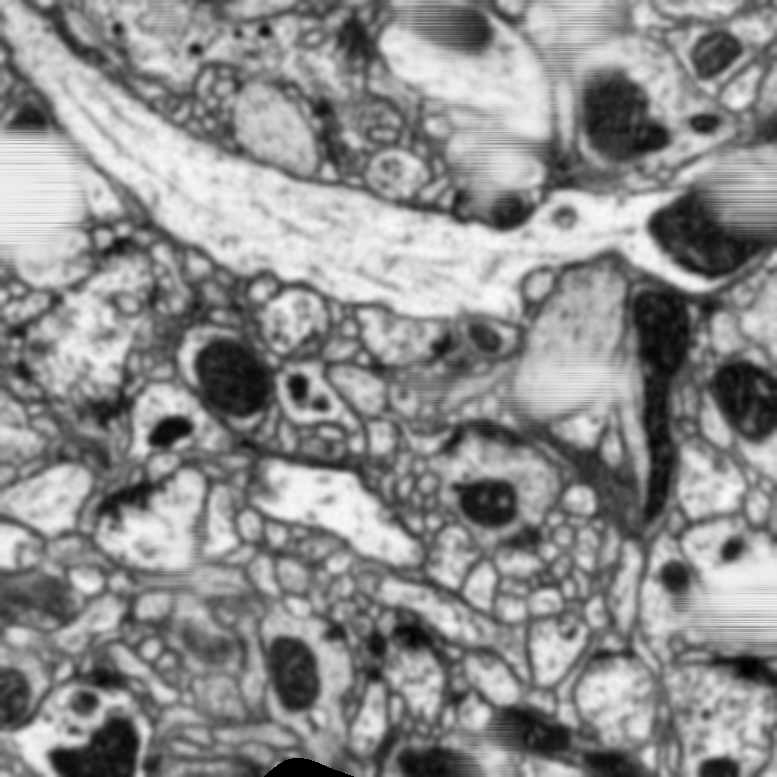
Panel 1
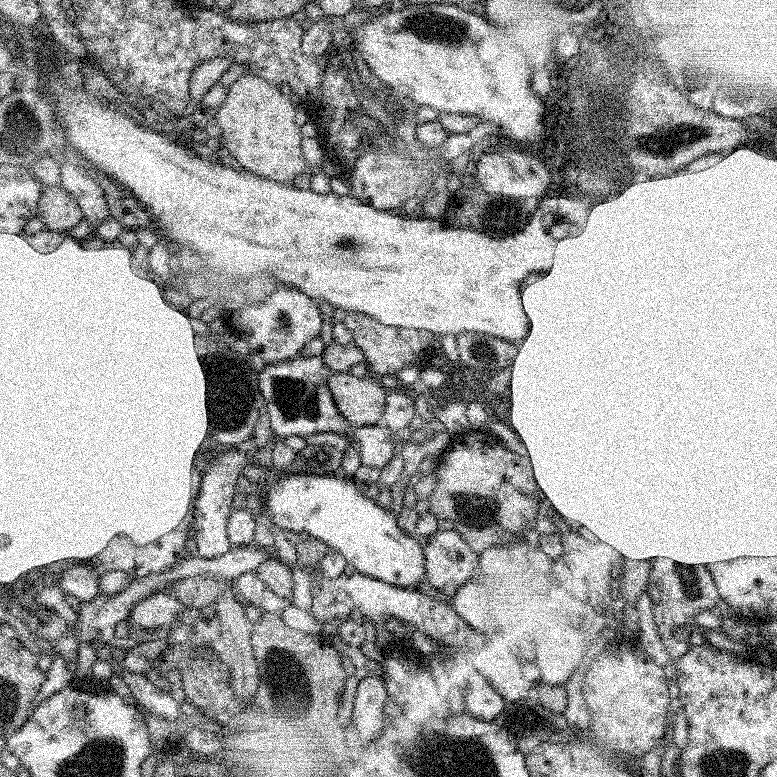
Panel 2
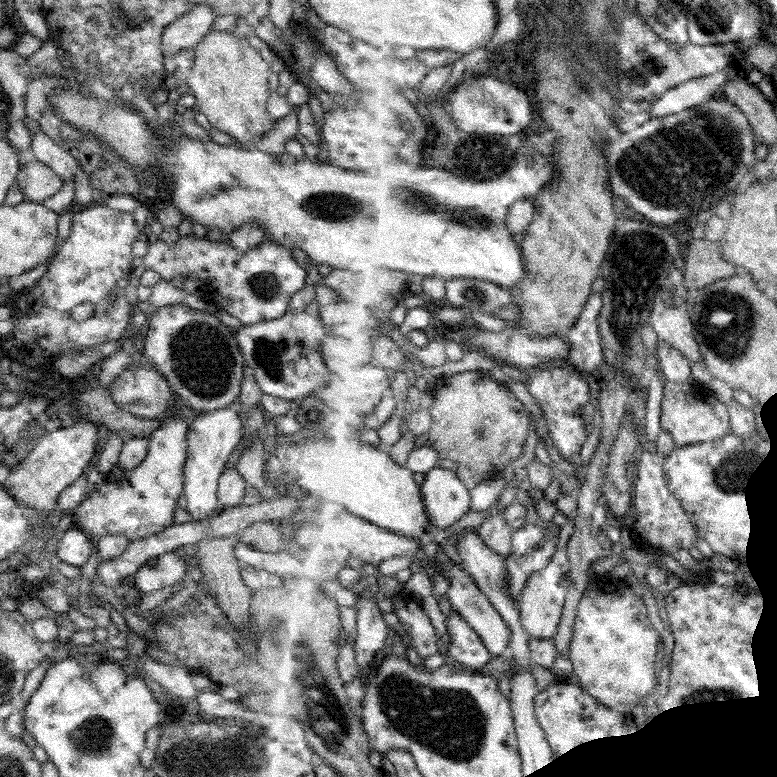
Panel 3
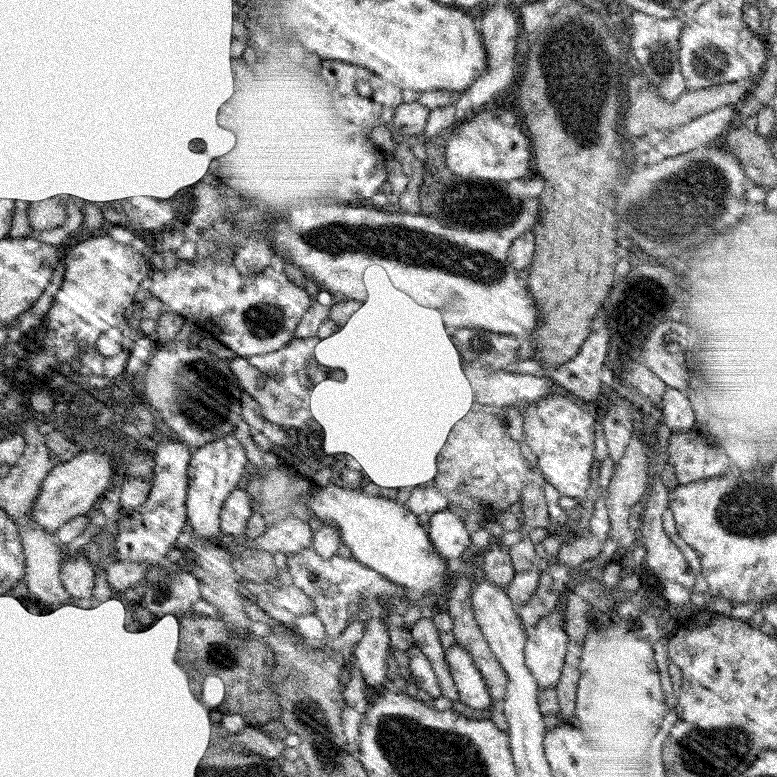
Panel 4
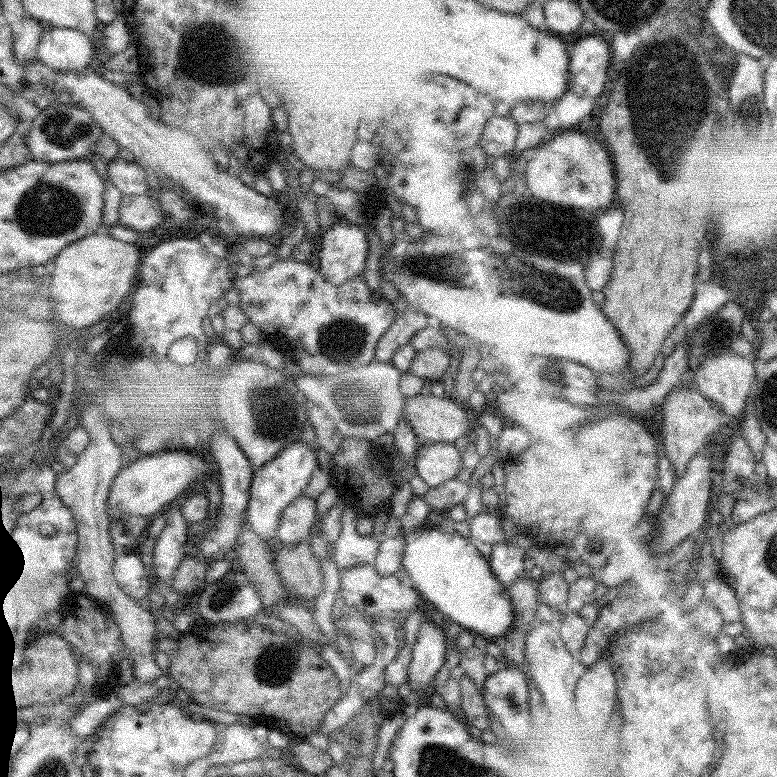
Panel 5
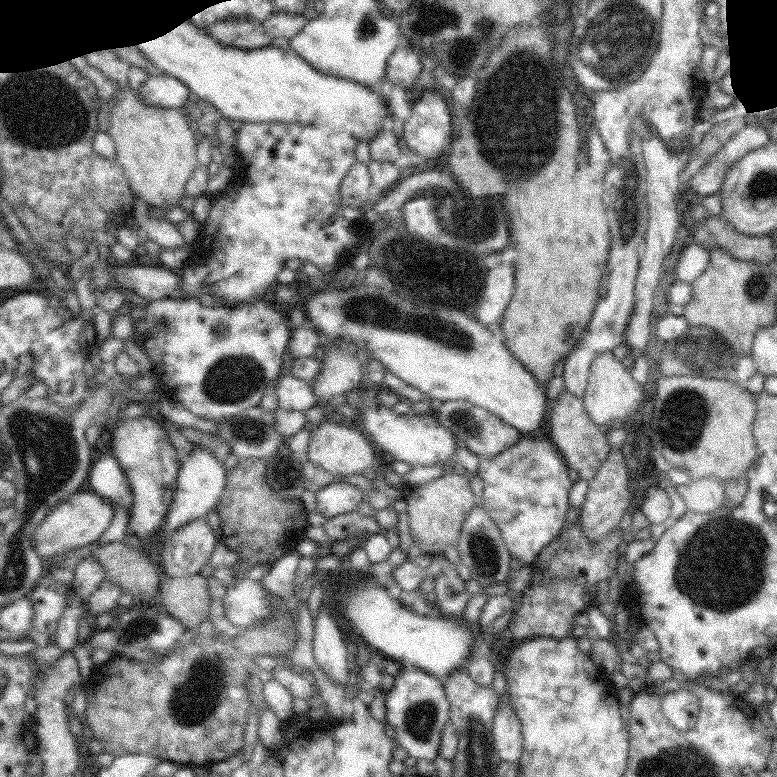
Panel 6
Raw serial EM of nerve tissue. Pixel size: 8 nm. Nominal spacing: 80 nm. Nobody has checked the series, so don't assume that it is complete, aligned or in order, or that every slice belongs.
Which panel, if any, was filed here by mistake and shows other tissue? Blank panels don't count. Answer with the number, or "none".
none

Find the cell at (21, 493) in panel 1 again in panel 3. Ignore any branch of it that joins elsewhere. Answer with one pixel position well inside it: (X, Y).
(60, 458)

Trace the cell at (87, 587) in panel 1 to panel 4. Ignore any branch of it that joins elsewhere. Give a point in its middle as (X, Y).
(79, 577)

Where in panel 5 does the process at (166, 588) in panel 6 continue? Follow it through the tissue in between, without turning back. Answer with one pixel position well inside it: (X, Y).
(302, 571)

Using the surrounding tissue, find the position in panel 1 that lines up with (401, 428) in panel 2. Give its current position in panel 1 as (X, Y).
(409, 420)

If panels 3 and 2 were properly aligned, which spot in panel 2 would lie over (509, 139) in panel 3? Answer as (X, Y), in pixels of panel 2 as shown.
(531, 203)

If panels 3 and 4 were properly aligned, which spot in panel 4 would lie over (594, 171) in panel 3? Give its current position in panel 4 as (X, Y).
(592, 214)

